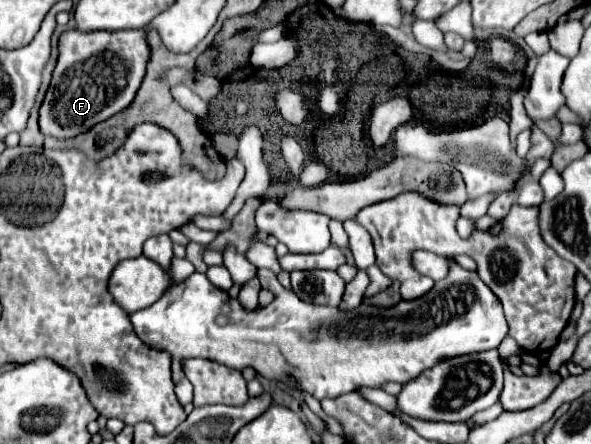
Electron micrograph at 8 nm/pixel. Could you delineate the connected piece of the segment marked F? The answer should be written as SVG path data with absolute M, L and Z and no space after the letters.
M65 31L59 39L59 59L51 85L39 109L39 127L43 135L75 137L93 125L123 111L135 99L151 59L147 31Z

